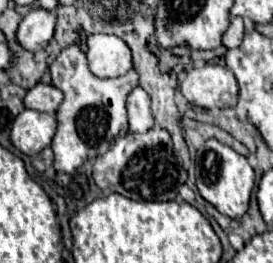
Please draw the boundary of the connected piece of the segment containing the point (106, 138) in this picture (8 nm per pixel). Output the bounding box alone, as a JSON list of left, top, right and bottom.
[50,44,138,172]

